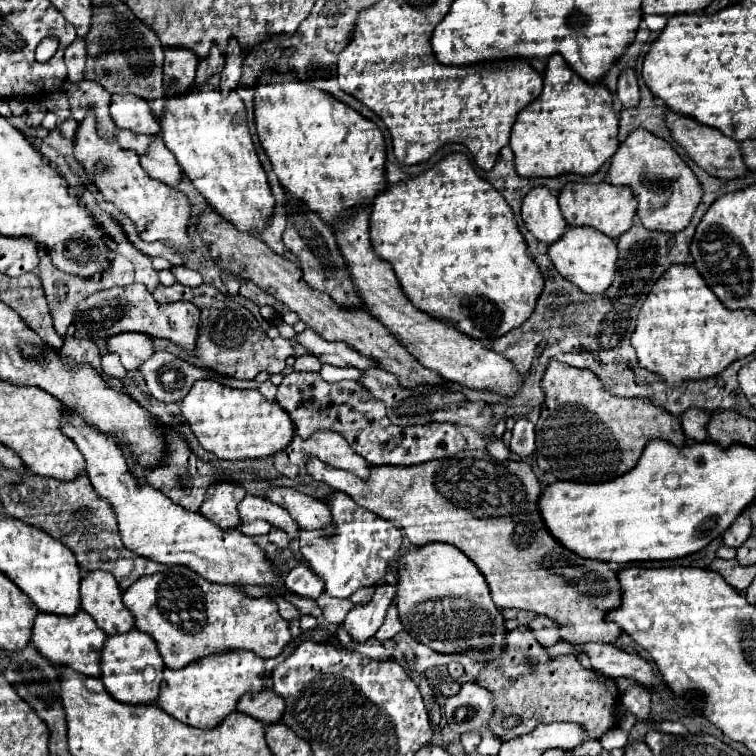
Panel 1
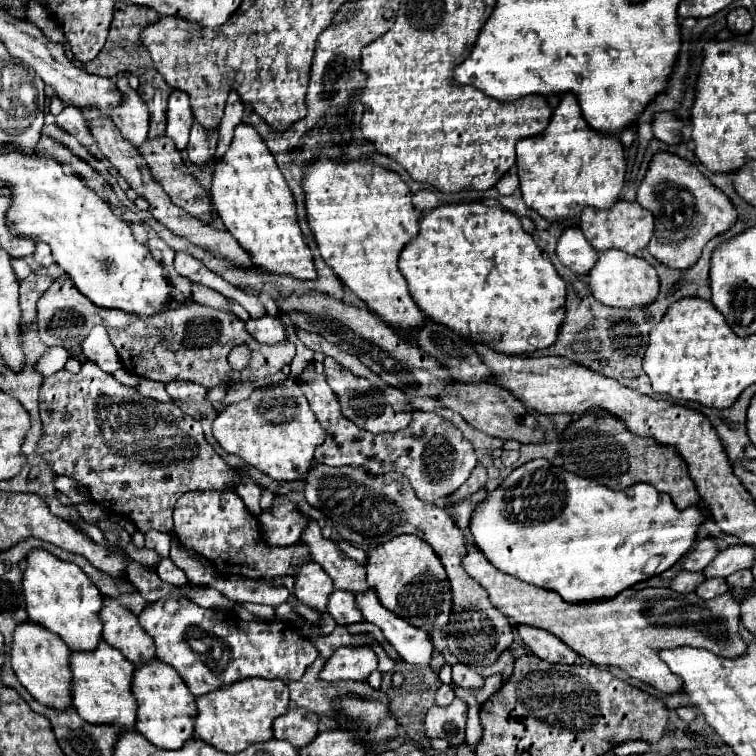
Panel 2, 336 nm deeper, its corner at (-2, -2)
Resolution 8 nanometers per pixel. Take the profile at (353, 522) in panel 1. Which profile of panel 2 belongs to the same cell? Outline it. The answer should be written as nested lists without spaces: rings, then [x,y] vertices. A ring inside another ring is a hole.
[[[335,590],[329,596],[329,614],[341,626],[363,622],[363,614],[361,614],[359,606],[355,606],[355,596],[349,592],[343,592],[343,590]]]

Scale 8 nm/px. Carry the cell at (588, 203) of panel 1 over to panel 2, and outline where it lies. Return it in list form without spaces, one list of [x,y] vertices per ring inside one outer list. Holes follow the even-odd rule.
[[[619,200],[609,210],[585,208],[581,214],[581,230],[583,230],[585,238],[589,240],[589,244],[597,252],[605,252],[605,250],[615,248],[615,250],[623,250],[627,254],[637,254],[653,238],[653,214],[649,210],[645,210],[643,206],[639,206],[637,202]]]

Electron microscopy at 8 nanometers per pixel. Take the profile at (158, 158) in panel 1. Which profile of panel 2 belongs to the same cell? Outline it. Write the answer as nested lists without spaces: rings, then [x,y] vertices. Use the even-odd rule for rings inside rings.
[[[121,76],[117,80],[117,86],[125,100],[123,100],[123,106],[119,106],[119,110],[115,110],[115,114],[111,114],[113,122],[133,146],[141,146],[143,140],[147,138],[147,130],[149,130],[147,106],[139,98],[139,94],[129,88],[127,76]]]

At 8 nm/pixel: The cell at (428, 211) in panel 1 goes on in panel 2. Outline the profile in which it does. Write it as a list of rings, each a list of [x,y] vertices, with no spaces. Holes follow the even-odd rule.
[[[469,202],[469,204],[439,206],[439,208],[431,210],[429,214],[425,214],[421,218],[419,226],[421,226],[421,230],[419,230],[417,238],[413,238],[403,248],[403,252],[399,256],[399,270],[407,278],[409,290],[413,294],[413,298],[419,304],[419,308],[427,314],[427,318],[431,318],[431,320],[435,320],[435,322],[439,322],[439,324],[455,330],[457,334],[461,334],[467,340],[487,344],[489,348],[493,348],[497,352],[503,352],[503,354],[521,356],[521,354],[531,354],[535,350],[543,350],[543,348],[549,348],[551,344],[555,344],[557,334],[559,334],[559,328],[561,328],[561,324],[565,320],[565,294],[567,294],[567,288],[565,288],[563,278],[557,274],[555,266],[547,258],[543,258],[543,252],[535,244],[533,236],[523,230],[521,220],[517,216],[513,216],[509,210],[503,210],[503,207],[500,205],[486,206],[485,204],[481,204],[481,202]]]

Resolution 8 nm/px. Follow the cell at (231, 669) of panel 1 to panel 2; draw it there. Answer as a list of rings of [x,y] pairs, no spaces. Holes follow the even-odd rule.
[[[247,678],[221,690],[209,692],[197,698],[195,736],[215,746],[221,752],[237,754],[255,742],[267,742],[273,738],[273,720],[283,716],[289,708],[289,690],[285,682]]]

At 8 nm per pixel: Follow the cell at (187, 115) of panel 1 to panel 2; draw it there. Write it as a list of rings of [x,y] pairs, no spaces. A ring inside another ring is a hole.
[[[239,124],[235,128],[235,138],[223,160],[213,162],[213,188],[211,200],[217,216],[221,218],[227,232],[239,242],[239,246],[249,252],[253,264],[259,270],[277,276],[293,276],[297,280],[315,280],[317,270],[313,266],[313,254],[305,244],[303,232],[297,222],[295,198],[271,158],[263,138],[249,124]]]

